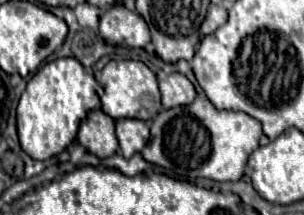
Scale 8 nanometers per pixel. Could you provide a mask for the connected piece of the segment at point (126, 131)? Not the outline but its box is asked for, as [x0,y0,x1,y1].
[116,120,148,158]

